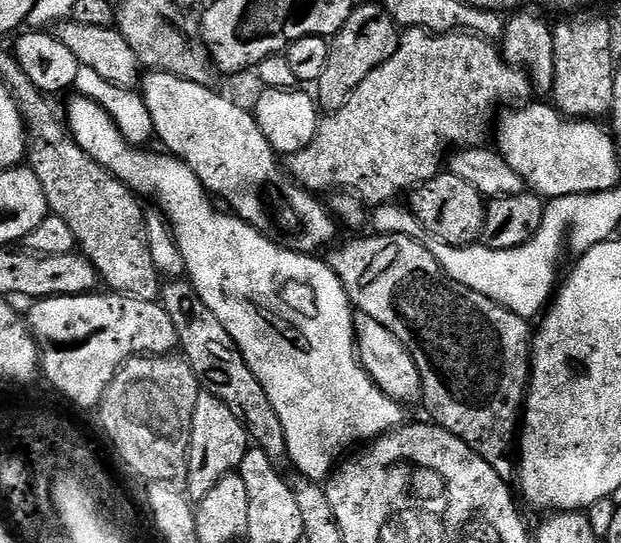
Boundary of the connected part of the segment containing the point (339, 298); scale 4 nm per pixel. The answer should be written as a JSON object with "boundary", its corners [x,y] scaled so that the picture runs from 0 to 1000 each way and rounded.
{"boundary":[[[126,177],[121,182],[121,188],[113,195],[113,221],[110,219],[111,239],[119,249],[129,273],[148,295],[158,298],[174,317],[184,320],[200,341],[209,344],[219,359],[233,361],[232,357],[243,357],[261,378],[258,381],[259,392],[271,403],[279,422],[279,431],[287,444],[288,460],[295,466],[296,479],[300,481],[303,516],[312,525],[312,532],[317,534],[319,543],[329,552],[329,560],[335,560],[335,567],[341,567],[341,575],[348,575],[354,597],[361,597],[361,604],[367,604],[378,637],[382,637],[383,646],[390,652],[390,661],[395,665],[398,659],[403,659],[403,667],[409,667],[409,674],[415,674],[415,689],[422,689],[419,707],[425,715],[425,722],[432,722],[432,737],[438,737],[438,751],[444,751],[444,766],[451,766],[451,781],[457,781],[457,796],[467,803],[467,808],[461,812],[461,834],[464,838],[469,829],[473,829],[473,834],[464,840],[465,849],[469,851],[475,843],[480,843],[480,853],[472,856],[472,864],[485,878],[498,880],[501,888],[523,890],[531,875],[538,871],[546,853],[552,849],[554,840],[562,838],[572,825],[581,823],[585,818],[594,818],[604,807],[614,807],[615,801],[626,799],[630,792],[639,792],[643,785],[649,783],[649,750],[643,742],[633,740],[593,692],[589,680],[583,676],[583,665],[576,659],[576,639],[570,619],[573,573],[564,562],[564,547],[557,541],[554,523],[548,523],[548,516],[541,508],[538,495],[531,490],[530,481],[519,477],[517,483],[517,473],[504,468],[480,468],[475,460],[461,460],[456,453],[446,453],[436,438],[427,438],[412,420],[401,416],[391,401],[382,400],[370,390],[356,394],[354,389],[345,387],[343,376],[338,374],[341,370],[340,359],[335,355],[332,344],[325,341],[316,317],[309,313],[303,300],[267,280],[259,280],[261,284],[240,284],[240,274],[211,267],[211,262],[195,247],[188,227],[184,225],[180,214],[169,199],[142,180]]]}

